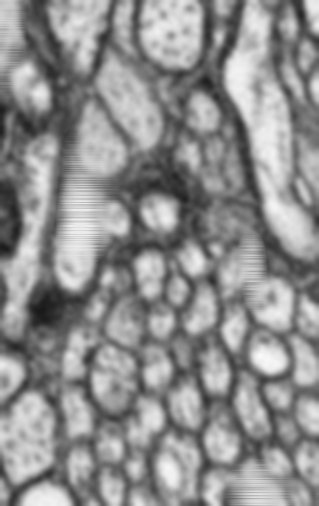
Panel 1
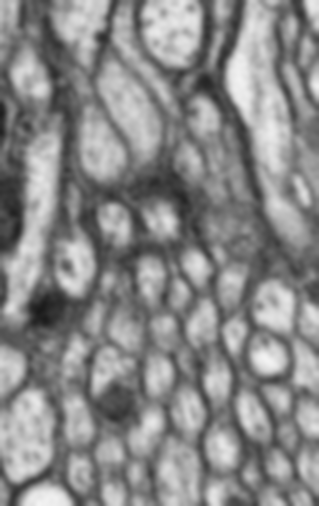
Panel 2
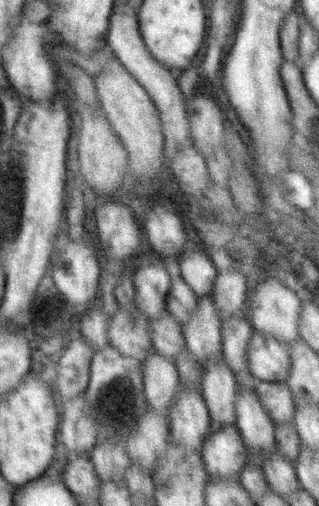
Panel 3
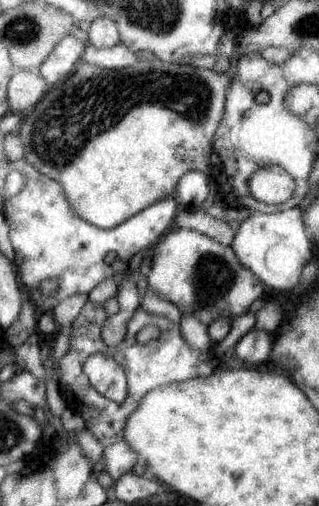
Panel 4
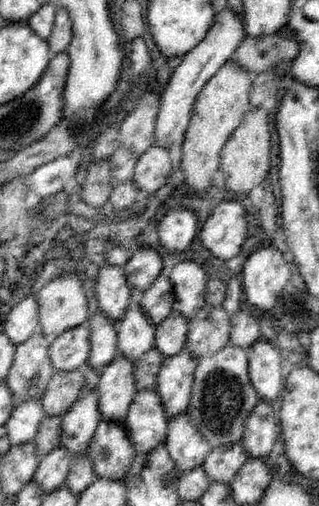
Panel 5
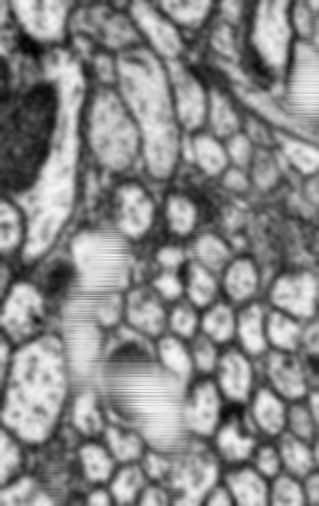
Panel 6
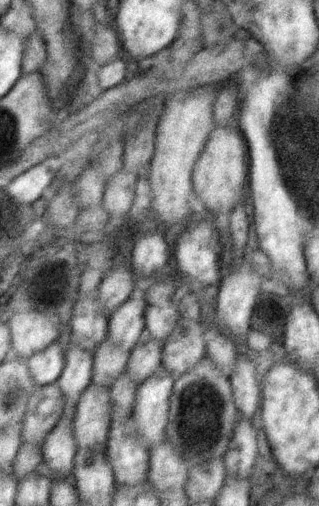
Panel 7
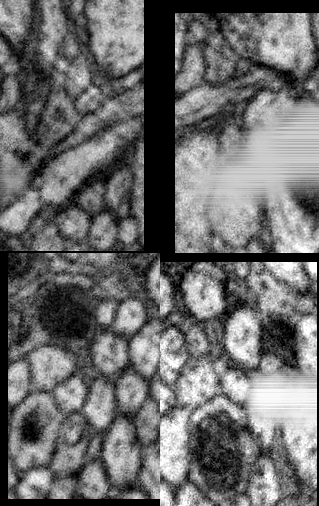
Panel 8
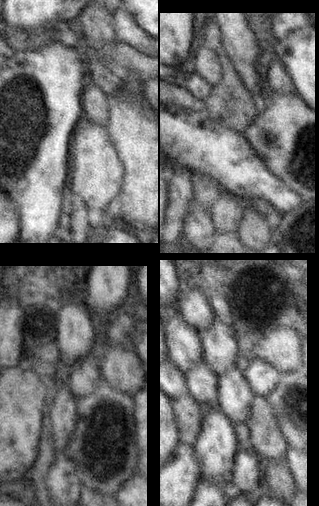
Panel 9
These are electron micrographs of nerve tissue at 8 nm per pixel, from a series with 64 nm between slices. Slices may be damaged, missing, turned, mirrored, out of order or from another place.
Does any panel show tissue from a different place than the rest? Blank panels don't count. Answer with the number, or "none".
4

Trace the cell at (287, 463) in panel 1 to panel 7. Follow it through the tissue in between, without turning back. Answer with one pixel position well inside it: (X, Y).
(32, 496)

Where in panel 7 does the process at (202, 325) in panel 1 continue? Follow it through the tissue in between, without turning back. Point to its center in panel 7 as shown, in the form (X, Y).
(107, 362)

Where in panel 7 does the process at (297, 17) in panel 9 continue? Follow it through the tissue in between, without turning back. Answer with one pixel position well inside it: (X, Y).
(21, 22)

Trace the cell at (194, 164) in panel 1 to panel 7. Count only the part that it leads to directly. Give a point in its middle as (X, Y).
(117, 198)

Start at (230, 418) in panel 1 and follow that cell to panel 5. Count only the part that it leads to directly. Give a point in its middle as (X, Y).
(110, 452)

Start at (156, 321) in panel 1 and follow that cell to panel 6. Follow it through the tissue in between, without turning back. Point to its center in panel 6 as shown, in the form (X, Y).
(184, 317)

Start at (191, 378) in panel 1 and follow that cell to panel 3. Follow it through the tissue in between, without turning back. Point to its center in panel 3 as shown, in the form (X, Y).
(189, 420)

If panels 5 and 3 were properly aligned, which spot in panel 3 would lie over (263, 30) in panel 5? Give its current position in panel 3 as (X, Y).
(88, 35)

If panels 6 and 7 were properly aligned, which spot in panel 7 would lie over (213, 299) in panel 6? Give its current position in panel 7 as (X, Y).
(117, 331)

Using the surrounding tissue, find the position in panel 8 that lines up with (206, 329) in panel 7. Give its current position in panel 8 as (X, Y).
(217, 357)

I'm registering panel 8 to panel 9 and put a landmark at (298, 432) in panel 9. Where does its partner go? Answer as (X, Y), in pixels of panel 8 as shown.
(39, 454)

